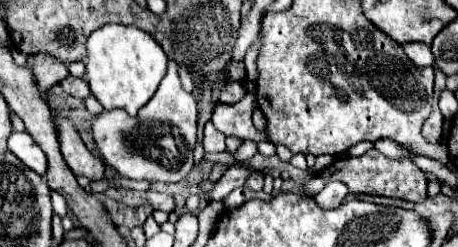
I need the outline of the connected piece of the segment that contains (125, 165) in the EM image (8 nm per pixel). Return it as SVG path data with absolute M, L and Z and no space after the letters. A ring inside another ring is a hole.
M168 60L168 74L160 82L152 100L140 108L138 116L132 118L124 110L104 110L92 120L92 136L102 160L122 178L180 182L194 166L192 152L196 146L198 106L194 94L182 90L176 68L178 64Z

